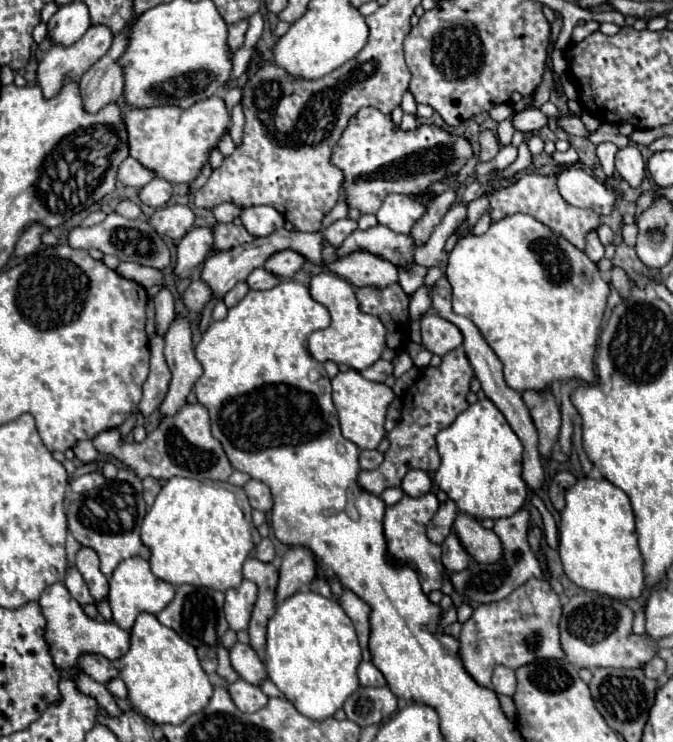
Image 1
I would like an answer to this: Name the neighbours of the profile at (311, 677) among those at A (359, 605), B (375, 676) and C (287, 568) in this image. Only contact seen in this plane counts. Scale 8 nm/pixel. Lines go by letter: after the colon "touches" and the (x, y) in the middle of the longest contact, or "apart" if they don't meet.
A: touches (352, 622)
B: touches (357, 674)
C: touches (293, 594)

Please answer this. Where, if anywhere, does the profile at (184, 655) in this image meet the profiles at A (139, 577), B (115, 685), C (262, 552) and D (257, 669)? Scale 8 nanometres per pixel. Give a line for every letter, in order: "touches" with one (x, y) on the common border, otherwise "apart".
A: touches (139, 614)
B: touches (125, 685)
C: apart
D: apart

